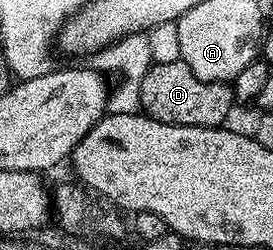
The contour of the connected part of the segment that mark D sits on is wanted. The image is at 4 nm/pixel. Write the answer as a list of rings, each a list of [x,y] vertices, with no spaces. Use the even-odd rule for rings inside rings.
[[[174,57],[171,63],[155,62],[143,79],[140,88],[142,111],[151,119],[177,127],[220,127],[227,121],[230,110],[236,107],[234,88],[230,83],[200,81],[192,69]]]

